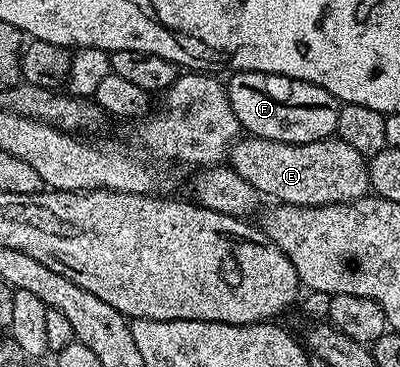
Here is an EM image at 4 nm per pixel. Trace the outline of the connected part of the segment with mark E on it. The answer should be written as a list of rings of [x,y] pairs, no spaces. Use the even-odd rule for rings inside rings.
[[[257,136],[240,138],[230,149],[230,166],[236,171],[238,178],[246,178],[246,182],[250,182],[250,186],[254,186],[254,190],[258,190],[261,197],[268,199],[269,196],[276,204],[293,204],[306,208],[352,204],[355,200],[362,200],[369,195],[372,186],[366,157],[358,150],[354,150],[354,146],[350,146],[345,140],[339,138],[305,144],[274,142]]]

